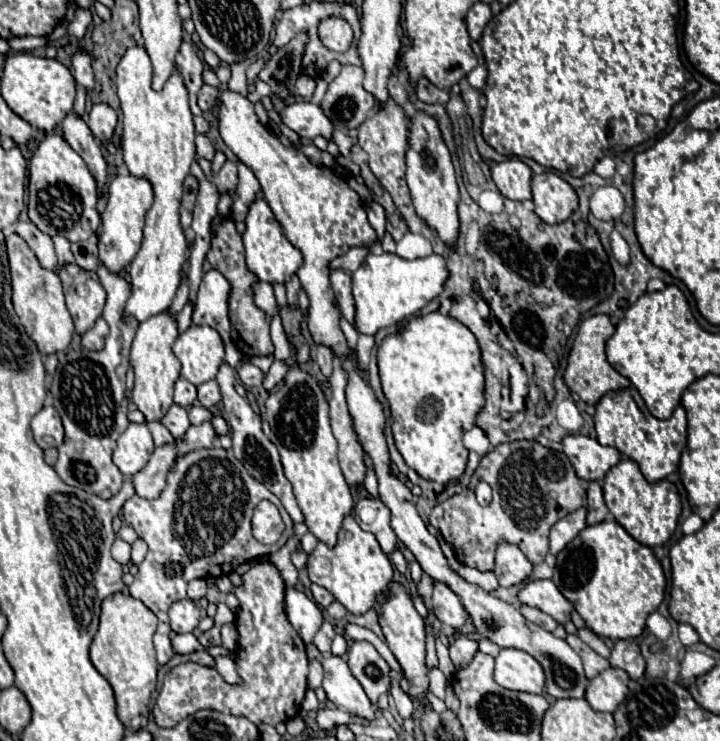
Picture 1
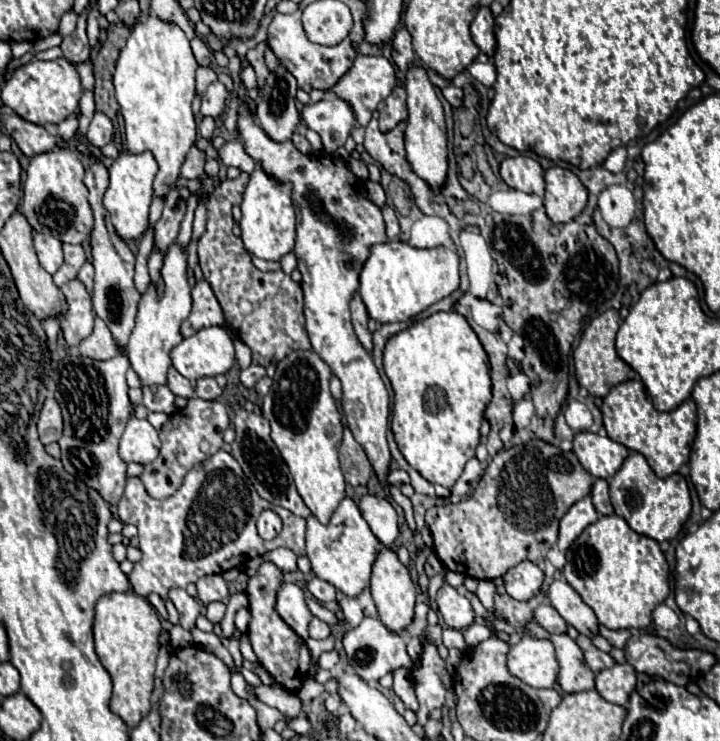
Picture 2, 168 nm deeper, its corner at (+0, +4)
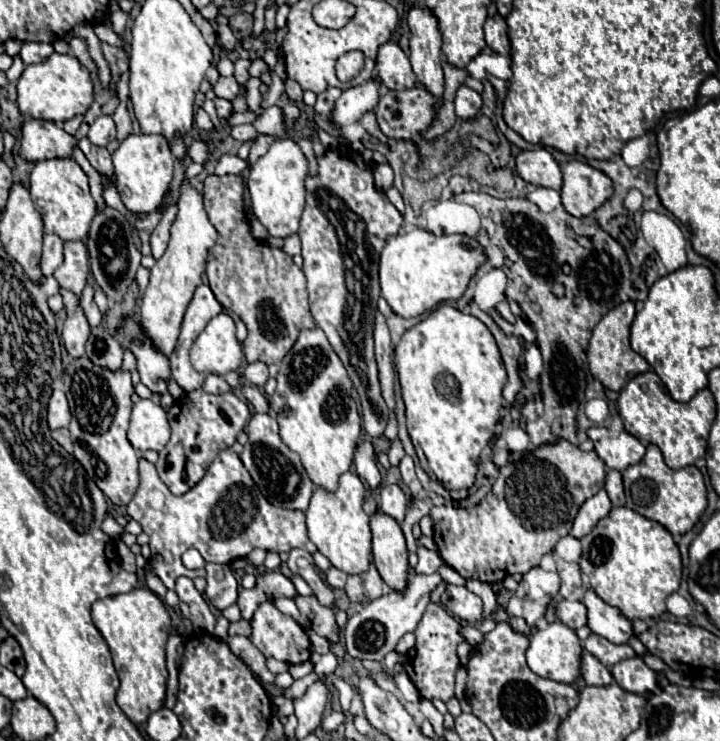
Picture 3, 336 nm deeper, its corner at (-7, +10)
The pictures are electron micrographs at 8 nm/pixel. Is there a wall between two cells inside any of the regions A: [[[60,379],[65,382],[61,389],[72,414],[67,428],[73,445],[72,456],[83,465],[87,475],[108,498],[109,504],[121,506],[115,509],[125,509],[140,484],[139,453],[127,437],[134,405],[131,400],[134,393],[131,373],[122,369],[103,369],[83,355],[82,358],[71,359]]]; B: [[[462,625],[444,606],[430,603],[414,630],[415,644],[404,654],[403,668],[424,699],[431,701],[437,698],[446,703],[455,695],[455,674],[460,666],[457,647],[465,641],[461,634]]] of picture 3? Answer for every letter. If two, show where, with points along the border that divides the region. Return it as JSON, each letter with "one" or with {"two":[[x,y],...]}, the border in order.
{"A":"one","B":"one"}

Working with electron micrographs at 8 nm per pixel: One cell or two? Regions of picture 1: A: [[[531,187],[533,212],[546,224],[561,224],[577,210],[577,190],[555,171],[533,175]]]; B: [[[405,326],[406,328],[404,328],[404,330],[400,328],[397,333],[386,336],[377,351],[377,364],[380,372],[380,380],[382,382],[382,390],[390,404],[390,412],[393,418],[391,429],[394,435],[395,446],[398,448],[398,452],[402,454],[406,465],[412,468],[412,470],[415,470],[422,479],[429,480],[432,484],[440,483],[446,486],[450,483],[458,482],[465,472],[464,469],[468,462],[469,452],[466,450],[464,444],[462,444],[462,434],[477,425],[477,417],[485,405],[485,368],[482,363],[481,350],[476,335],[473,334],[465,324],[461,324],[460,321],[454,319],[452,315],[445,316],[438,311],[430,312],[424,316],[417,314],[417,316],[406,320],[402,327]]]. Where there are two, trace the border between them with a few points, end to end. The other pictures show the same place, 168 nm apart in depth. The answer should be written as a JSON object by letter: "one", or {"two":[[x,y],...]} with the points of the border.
{"A":"one","B":"one"}

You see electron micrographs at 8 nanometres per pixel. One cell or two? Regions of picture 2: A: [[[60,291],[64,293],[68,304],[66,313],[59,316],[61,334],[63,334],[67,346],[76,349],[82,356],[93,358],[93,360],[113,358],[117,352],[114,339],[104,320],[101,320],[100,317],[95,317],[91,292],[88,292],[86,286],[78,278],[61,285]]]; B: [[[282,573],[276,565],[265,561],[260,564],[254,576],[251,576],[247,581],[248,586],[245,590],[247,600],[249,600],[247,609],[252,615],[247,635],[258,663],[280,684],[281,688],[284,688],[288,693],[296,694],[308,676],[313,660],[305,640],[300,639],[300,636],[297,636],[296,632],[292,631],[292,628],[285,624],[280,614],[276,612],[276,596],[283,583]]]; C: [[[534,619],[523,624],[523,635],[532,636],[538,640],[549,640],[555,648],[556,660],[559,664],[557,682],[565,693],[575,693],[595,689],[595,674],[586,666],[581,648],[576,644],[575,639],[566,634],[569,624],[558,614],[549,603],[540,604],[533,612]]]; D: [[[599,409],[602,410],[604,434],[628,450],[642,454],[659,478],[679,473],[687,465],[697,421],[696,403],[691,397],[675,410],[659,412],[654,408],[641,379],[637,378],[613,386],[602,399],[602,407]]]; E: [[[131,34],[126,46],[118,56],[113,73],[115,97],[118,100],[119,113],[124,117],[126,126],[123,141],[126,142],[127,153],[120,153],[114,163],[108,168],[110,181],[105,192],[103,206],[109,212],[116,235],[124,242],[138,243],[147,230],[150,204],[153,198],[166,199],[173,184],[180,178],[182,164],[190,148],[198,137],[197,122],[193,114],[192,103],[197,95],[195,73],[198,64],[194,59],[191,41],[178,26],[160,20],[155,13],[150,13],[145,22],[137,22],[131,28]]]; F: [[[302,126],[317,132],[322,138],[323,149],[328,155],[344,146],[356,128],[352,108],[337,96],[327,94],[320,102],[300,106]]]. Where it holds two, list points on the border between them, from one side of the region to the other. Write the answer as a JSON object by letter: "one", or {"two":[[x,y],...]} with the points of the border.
{"A":{"two":[[95,317],[91,332],[78,343],[76,348]]},"B":"one","C":{"two":[[533,620],[550,632],[564,633]]},"D":"one","E":{"two":[[127,153],[139,154],[148,150],[153,156],[158,166],[152,181],[153,197]]},"F":"one"}

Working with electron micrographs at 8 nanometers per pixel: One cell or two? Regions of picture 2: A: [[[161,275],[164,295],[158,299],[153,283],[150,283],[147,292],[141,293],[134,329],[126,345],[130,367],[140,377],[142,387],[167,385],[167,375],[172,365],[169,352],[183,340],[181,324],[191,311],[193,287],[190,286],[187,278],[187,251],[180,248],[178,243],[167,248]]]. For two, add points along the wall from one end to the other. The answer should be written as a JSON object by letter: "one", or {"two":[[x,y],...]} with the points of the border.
{"A":"one"}

